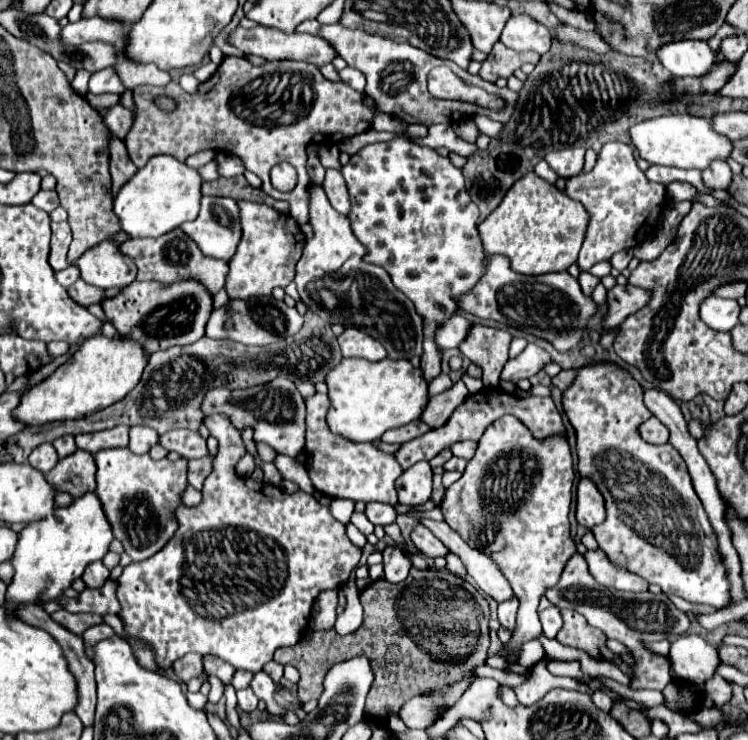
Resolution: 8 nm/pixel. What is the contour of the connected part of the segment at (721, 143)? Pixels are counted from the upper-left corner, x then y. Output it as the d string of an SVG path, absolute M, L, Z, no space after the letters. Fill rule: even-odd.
M667 114L639 122L629 128L629 144L649 164L675 166L675 168L697 168L703 170L713 158L727 158L731 154L731 142L719 136L707 118L695 118L689 114Z

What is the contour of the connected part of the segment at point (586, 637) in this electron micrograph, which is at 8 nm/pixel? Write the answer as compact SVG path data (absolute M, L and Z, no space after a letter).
M563 610L563 628L557 634L557 640L567 646L575 646L585 650L593 658L601 658L599 646L605 644L605 634L599 628L589 626L589 622L579 616L575 610Z

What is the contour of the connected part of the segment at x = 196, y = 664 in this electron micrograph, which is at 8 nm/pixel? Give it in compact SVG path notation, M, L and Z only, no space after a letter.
M186 654L173 663L172 669L179 677L179 679L181 679L185 683L187 683L189 679L201 675L205 676L205 681L208 681L207 675L205 674L202 665L202 656L200 656L199 654Z

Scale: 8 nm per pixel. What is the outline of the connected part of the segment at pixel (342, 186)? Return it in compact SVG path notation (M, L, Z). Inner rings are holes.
M327 170L327 176L325 176L325 194L331 202L331 206L347 216L349 210L351 210L351 202L349 202L349 194L347 194L347 184L341 176L341 172L337 170Z

